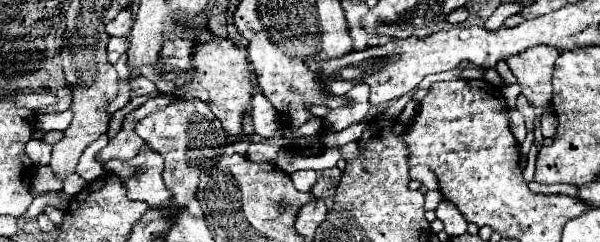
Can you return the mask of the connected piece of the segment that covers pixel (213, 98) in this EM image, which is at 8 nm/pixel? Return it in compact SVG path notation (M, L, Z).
M182 25L184 31L192 31L194 33L194 41L196 41L196 49L194 49L194 75L192 81L184 83L178 89L172 89L172 93L161 93L155 91L145 96L132 97L130 101L121 109L117 110L109 123L107 135L109 139L115 137L121 128L124 117L131 111L144 104L148 99L163 95L178 97L178 99L188 99L188 97L196 97L204 103L210 105L212 113L222 121L224 131L230 135L242 135L242 115L246 111L246 105L250 105L252 99L252 89L254 89L254 75L250 71L250 63L248 63L248 53L246 49L234 47L234 43L226 37L214 35L210 31L206 31L202 25Z

